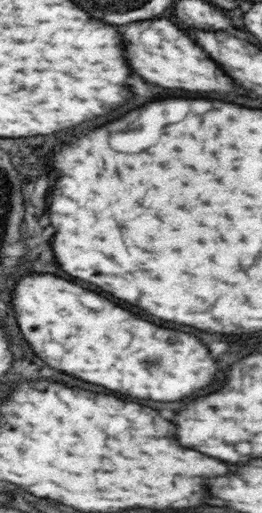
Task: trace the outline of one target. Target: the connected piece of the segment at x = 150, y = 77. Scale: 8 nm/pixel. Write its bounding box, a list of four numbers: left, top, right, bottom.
[124,20,236,94]

